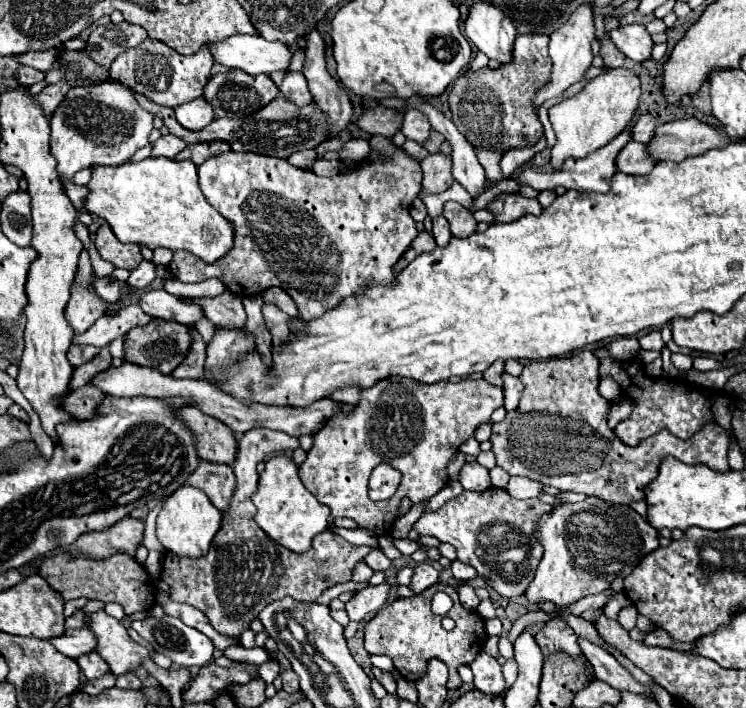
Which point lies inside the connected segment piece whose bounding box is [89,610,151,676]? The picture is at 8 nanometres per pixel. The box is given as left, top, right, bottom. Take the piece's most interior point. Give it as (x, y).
(123, 655)

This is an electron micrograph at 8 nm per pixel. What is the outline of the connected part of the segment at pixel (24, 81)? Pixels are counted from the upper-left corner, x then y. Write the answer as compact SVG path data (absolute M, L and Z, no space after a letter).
M19 66L13 76L19 82L19 86L31 86L35 82L43 82L43 72L37 72L35 68L29 66Z

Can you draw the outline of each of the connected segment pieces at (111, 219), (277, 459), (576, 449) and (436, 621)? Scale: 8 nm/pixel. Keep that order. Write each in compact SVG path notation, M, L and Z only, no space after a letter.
M145 158L141 162L125 162L121 166L91 166L87 190L85 210L107 220L113 234L121 242L149 246L151 250L189 250L209 264L213 264L213 260L223 256L233 246L233 230L229 228L229 222L205 200L197 182L197 166L191 160L177 162L169 158Z
M273 456L265 462L265 470L259 474L259 488L253 496L257 508L255 522L281 546L293 552L305 552L315 534L327 530L329 508L317 504L317 498L299 480L297 464L287 456Z
M591 350L575 352L565 360L545 360L545 364L525 364L519 376L519 380L525 386L519 406L517 410L507 412L503 422L493 424L493 432L489 438L493 444L491 452L497 458L497 466L501 466L509 476L525 476L545 486L555 486L557 490L581 492L617 504L643 500L643 488L645 484L649 484L649 480L653 480L653 476L657 476L657 464L661 462L661 456L675 456L677 460L687 464L705 464L717 472L729 470L727 466L729 436L721 426L713 422L705 424L705 428L699 434L695 434L693 440L681 440L671 432L661 430L651 438L643 440L637 448L629 448L621 444L615 432L609 430L607 426L607 414L611 404L607 404L607 400L603 400L597 392L599 386L597 368L599 368L599 360L593 358Z
M445 586L445 594L449 594L453 598L453 608L449 610L449 618L453 618L457 622L457 626L451 632L443 630L441 616L435 616L431 612L431 596L419 594L419 596L411 596L411 598L399 598L391 604L383 606L367 622L365 650L369 654L387 654L393 660L395 668L401 672L401 676L411 682L417 682L419 678L423 678L427 674L427 662L431 658L437 658L437 660L445 662L445 666L449 668L447 688L449 690L459 688L463 682L459 678L457 668L463 664L471 664L475 660L475 656L483 650L487 634L485 634L483 620L475 612L469 612L467 608L461 606L461 602L457 598L457 588Z

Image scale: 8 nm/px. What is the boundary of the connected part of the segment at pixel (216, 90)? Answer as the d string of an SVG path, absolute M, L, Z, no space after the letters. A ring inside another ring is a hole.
M227 70L223 74L215 74L207 86L205 86L205 100L213 106L215 118L229 118L229 116L251 116L253 112L259 112L263 106L267 106L271 100L279 96L279 88L269 80L267 74L251 76L247 72Z

